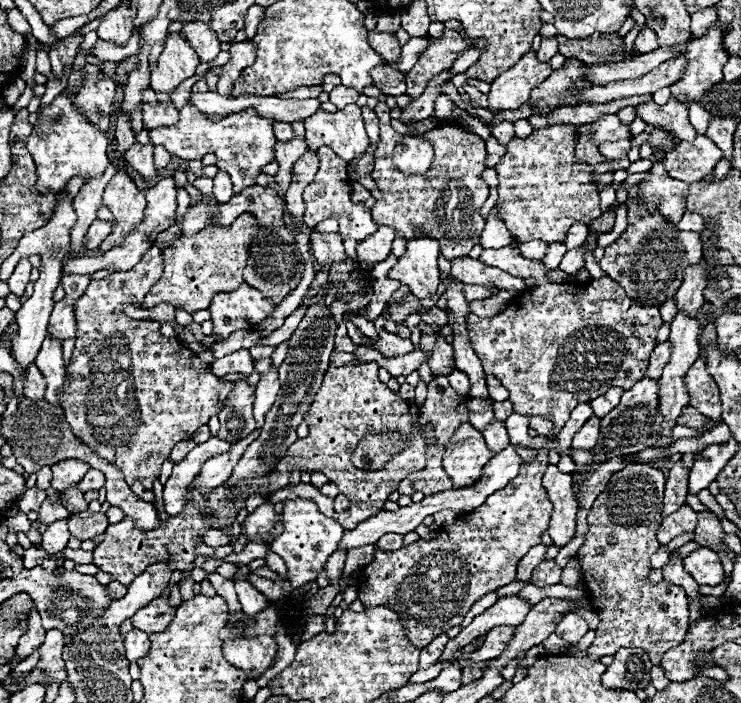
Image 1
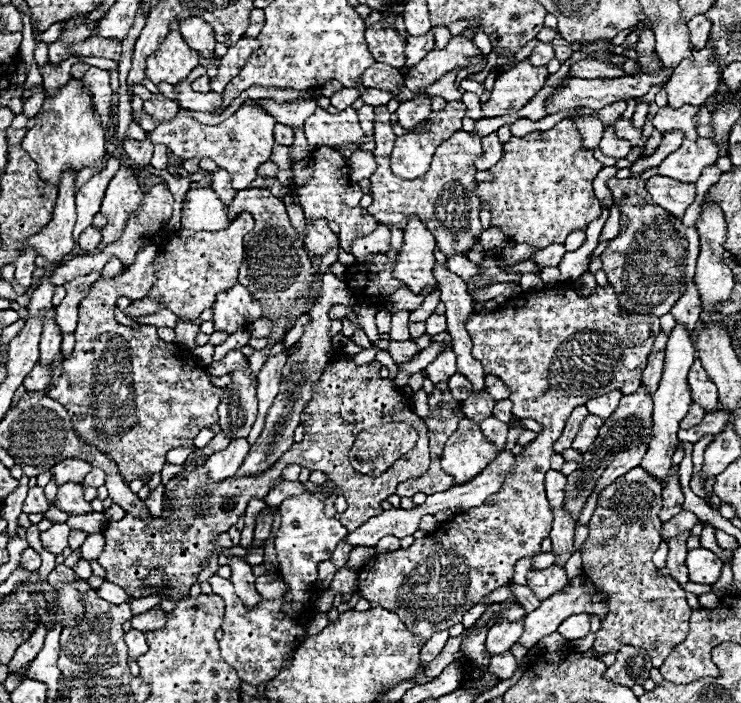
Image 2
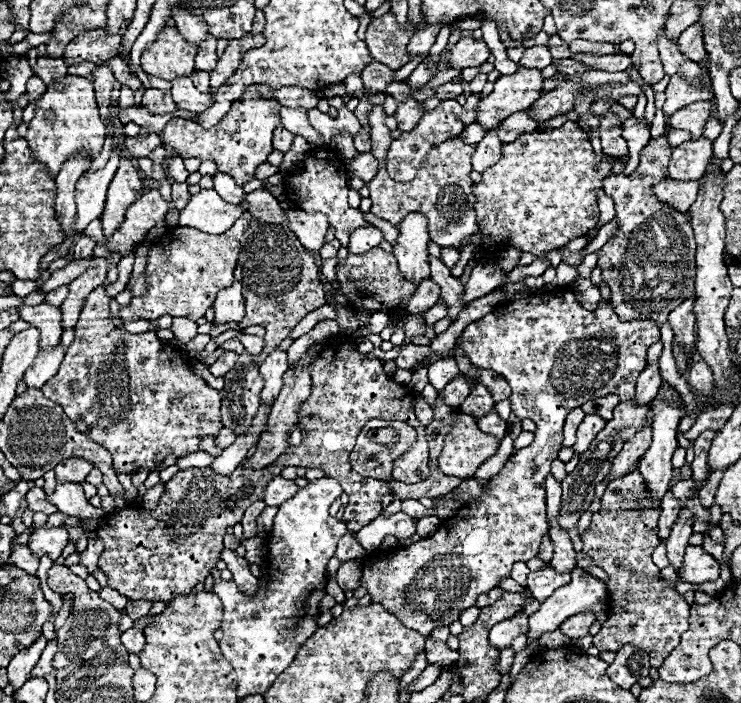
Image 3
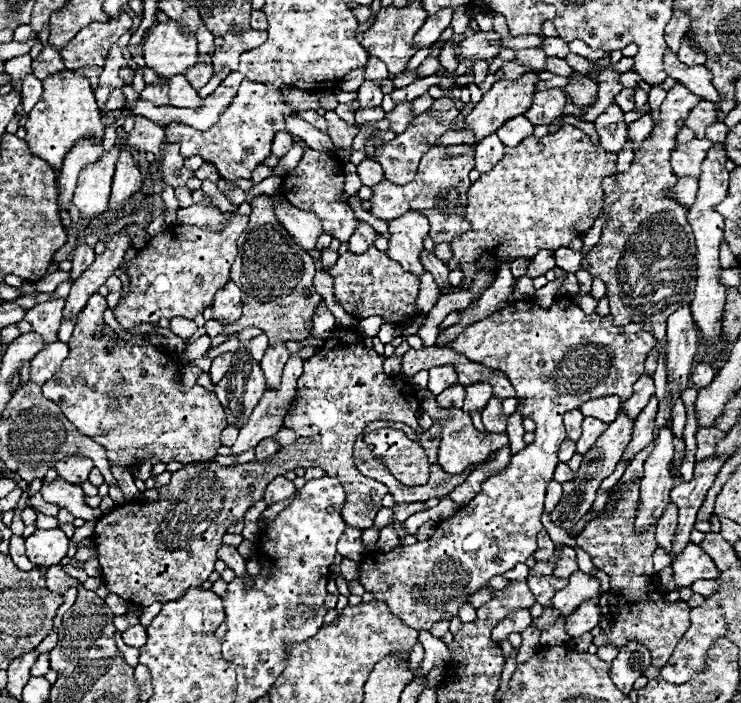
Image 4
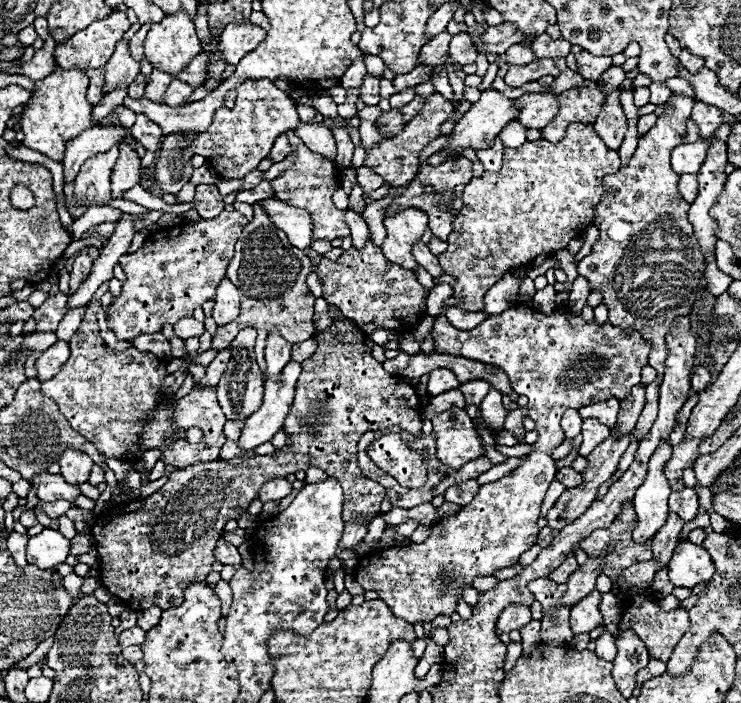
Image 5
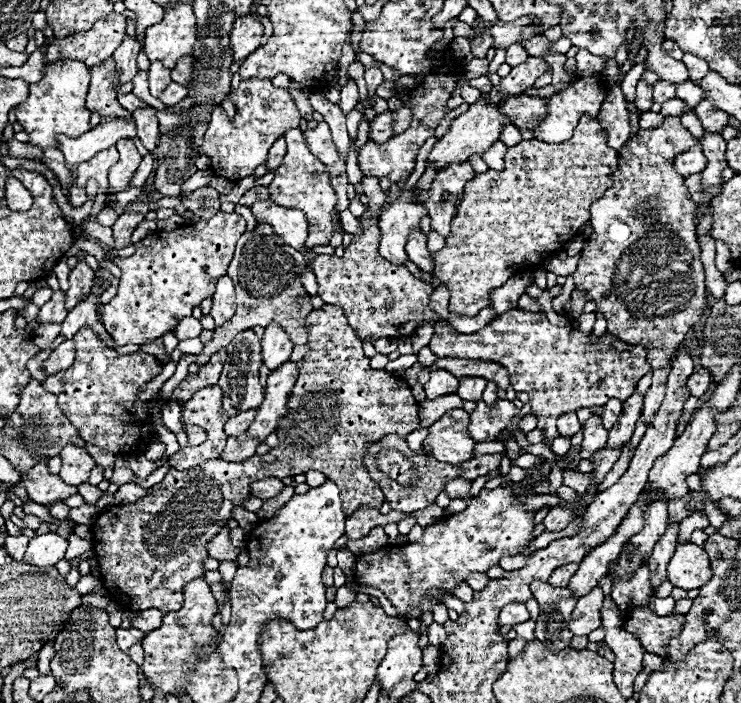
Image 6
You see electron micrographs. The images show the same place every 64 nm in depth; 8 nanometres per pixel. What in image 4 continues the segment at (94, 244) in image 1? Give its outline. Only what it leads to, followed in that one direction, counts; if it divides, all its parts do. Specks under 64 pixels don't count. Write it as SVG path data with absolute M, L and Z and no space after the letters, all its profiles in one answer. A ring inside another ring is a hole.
M80 244L74 252L74 258L72 258L72 280L76 280L76 276L82 276L84 274L84 268L88 268L88 264L92 264L94 260L94 252L90 246L86 244Z

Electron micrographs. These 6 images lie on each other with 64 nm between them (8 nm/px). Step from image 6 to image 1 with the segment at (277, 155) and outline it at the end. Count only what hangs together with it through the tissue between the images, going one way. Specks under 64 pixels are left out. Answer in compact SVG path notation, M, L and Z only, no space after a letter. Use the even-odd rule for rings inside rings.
M274 121L274 134L276 134L276 140L280 140L280 142L294 140L294 130L288 122L284 124L284 122Z

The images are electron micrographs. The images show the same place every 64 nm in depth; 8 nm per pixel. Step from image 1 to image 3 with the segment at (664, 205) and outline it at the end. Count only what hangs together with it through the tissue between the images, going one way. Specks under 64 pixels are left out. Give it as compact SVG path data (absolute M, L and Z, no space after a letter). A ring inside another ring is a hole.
M666 180L654 186L654 194L658 200L678 208L680 212L688 212L698 194L696 180Z

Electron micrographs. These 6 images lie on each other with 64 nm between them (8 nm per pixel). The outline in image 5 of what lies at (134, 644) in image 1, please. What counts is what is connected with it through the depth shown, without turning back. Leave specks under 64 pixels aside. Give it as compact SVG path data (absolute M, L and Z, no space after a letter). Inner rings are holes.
M134 626L134 628L130 628L130 630L124 630L124 632L118 636L122 648L132 646L132 644L142 644L144 638L146 638L146 632L144 632L142 628L138 628L138 626Z

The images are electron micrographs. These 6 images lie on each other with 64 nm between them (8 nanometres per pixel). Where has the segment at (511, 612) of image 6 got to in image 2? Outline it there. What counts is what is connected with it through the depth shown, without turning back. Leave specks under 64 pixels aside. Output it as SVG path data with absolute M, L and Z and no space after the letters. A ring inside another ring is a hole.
M502 620L500 624L494 624L488 630L488 638L486 638L488 654L496 656L510 650L510 646L520 640L520 632L524 632L524 620L516 620L516 622Z

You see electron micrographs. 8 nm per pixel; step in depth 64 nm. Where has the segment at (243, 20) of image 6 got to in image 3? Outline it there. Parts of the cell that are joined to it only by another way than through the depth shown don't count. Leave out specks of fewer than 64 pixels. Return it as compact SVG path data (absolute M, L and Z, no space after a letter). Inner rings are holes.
M246 34L240 40L228 40L224 54L218 58L218 64L210 74L212 90L218 90L236 72L244 52L248 52L250 48L258 48L260 44L264 44L264 34Z

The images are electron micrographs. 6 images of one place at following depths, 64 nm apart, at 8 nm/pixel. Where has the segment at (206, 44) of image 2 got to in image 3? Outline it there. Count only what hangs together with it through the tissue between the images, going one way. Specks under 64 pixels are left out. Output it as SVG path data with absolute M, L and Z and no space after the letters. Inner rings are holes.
M172 8L172 20L176 22L178 32L192 44L200 44L208 32L208 26L204 24L204 20L200 20L200 16L192 16L188 12L184 12L184 8Z

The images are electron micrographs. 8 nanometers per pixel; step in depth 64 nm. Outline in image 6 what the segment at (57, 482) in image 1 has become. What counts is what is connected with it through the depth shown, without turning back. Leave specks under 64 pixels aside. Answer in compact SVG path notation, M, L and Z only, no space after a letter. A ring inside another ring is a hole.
M66 446L60 452L60 458L62 458L60 478L66 484L78 486L82 482L88 482L88 474L96 466L96 462L92 460L92 456L84 448L80 448L80 446Z

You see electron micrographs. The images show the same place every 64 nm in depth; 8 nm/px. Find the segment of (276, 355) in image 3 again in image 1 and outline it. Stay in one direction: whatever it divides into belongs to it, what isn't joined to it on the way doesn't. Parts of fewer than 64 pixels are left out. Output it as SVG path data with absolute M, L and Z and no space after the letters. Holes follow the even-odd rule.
M274 364L268 368L266 374L260 376L260 382L256 384L256 402L254 402L254 418L256 418L256 428L262 428L266 412L272 408L274 398L278 394L280 382L278 382L278 370Z

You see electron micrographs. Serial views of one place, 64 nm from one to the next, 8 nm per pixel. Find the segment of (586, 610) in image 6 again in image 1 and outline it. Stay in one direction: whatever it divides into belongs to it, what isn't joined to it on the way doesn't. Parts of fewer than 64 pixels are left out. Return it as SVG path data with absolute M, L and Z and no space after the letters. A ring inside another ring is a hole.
M574 612L566 614L566 616L558 622L558 626L556 626L556 634L558 634L562 640L566 640L568 644L576 644L588 630L590 630L590 628L588 628L586 620L584 620L582 616L574 614Z

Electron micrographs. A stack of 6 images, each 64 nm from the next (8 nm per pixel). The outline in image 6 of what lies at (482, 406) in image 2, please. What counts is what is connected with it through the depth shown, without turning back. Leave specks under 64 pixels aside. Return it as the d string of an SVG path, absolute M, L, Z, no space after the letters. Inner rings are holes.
M464 376L464 380L460 380L460 388L458 388L458 396L462 400L472 400L476 402L478 398L482 398L486 380L480 380L476 376Z

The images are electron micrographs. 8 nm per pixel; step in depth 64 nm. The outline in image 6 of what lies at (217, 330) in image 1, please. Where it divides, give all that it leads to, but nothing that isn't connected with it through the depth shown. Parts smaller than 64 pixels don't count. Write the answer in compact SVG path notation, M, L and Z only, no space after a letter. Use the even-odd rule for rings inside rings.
M218 280L216 292L212 296L212 310L210 310L216 326L228 322L234 312L236 312L236 296L234 296L232 280Z

